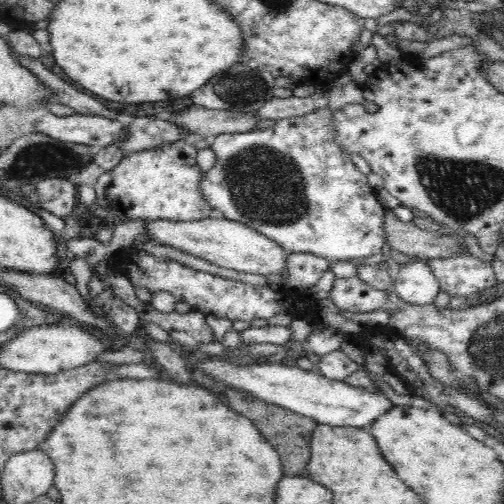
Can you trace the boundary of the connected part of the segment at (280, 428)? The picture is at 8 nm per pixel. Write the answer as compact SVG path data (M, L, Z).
M231 387L225 393L228 400L224 400L232 410L238 414L247 415L256 428L263 434L263 437L275 447L283 458L283 471L285 475L304 477L307 474L307 464L311 461L311 438L312 433L319 423L313 418L302 416L284 407L264 402L263 399L252 395L250 391L238 390Z

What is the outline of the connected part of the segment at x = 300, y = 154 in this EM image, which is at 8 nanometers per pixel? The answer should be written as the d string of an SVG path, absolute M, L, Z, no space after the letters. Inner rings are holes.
M324 107L306 115L278 119L276 124L267 129L252 130L241 133L222 133L210 139L211 148L217 159L215 165L204 173L201 179L200 190L202 198L205 199L215 215L226 218L228 221L238 221L241 224L257 230L266 238L275 241L290 256L292 253L309 253L316 256L332 259L334 261L352 260L354 258L366 258L366 256L382 253L384 243L387 241L387 232L384 230L384 215L386 210L380 205L378 193L368 184L368 178L361 174L350 159L350 154L336 141L336 125L331 108Z

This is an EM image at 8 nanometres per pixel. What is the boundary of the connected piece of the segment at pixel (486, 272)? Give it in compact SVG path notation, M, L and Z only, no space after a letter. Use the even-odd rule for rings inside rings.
M470 253L460 254L459 257L429 259L427 263L438 279L441 290L452 298L463 296L466 299L499 282L492 270L492 263L475 258Z

